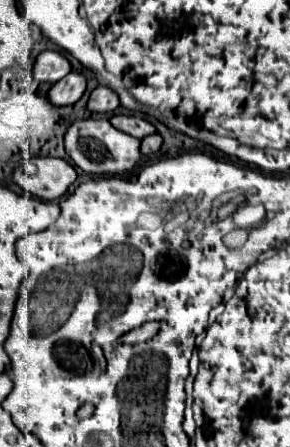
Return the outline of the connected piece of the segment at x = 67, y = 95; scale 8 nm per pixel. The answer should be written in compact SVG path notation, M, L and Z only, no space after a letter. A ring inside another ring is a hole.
M69 73L49 89L49 99L53 105L73 105L85 93L85 77L79 73Z

